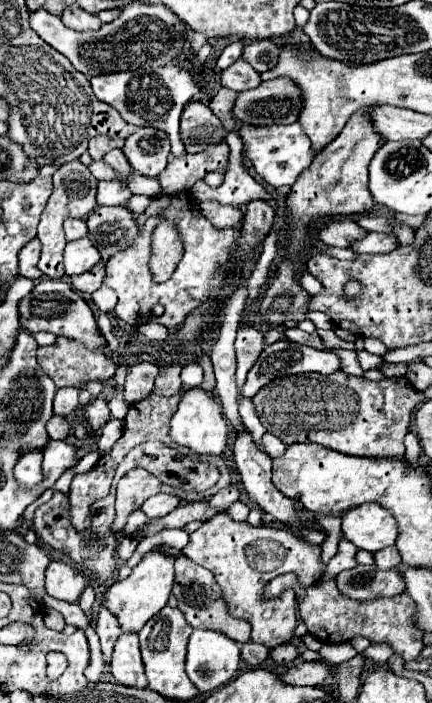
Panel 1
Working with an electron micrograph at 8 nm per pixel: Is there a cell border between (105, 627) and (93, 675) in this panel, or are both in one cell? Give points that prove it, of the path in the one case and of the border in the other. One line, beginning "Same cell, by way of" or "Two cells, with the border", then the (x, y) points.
Two cells, with the border (95, 626), (96, 633), (99, 637), (99, 644), (101, 645), (104, 663), (106, 663), (107, 666), (109, 666)

